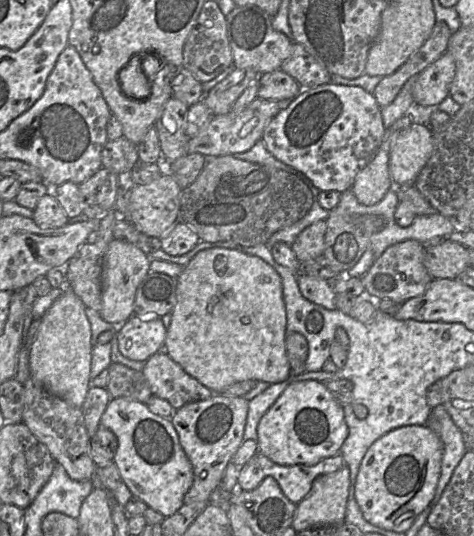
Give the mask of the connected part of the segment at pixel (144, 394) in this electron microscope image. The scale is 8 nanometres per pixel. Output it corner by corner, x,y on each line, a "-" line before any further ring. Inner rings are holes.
111,363
107,370
106,390
111,399
125,398
146,404
152,397
149,384
142,372
119,363

